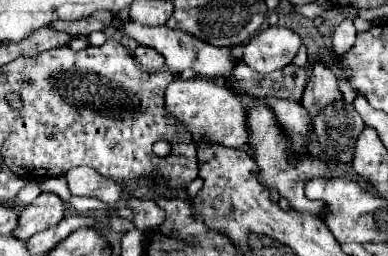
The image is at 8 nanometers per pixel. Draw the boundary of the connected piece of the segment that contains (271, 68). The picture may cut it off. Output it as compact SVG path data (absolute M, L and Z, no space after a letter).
M269 26L245 44L243 62L257 74L271 74L287 66L297 54L299 46L301 38L293 30Z

